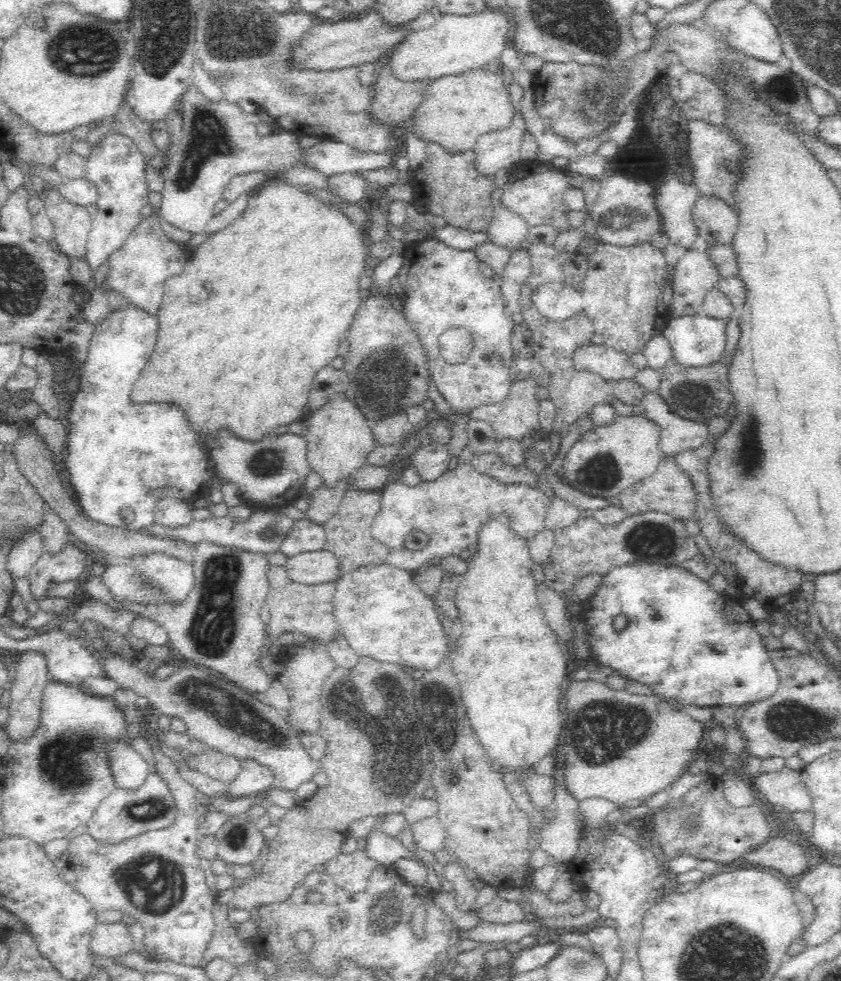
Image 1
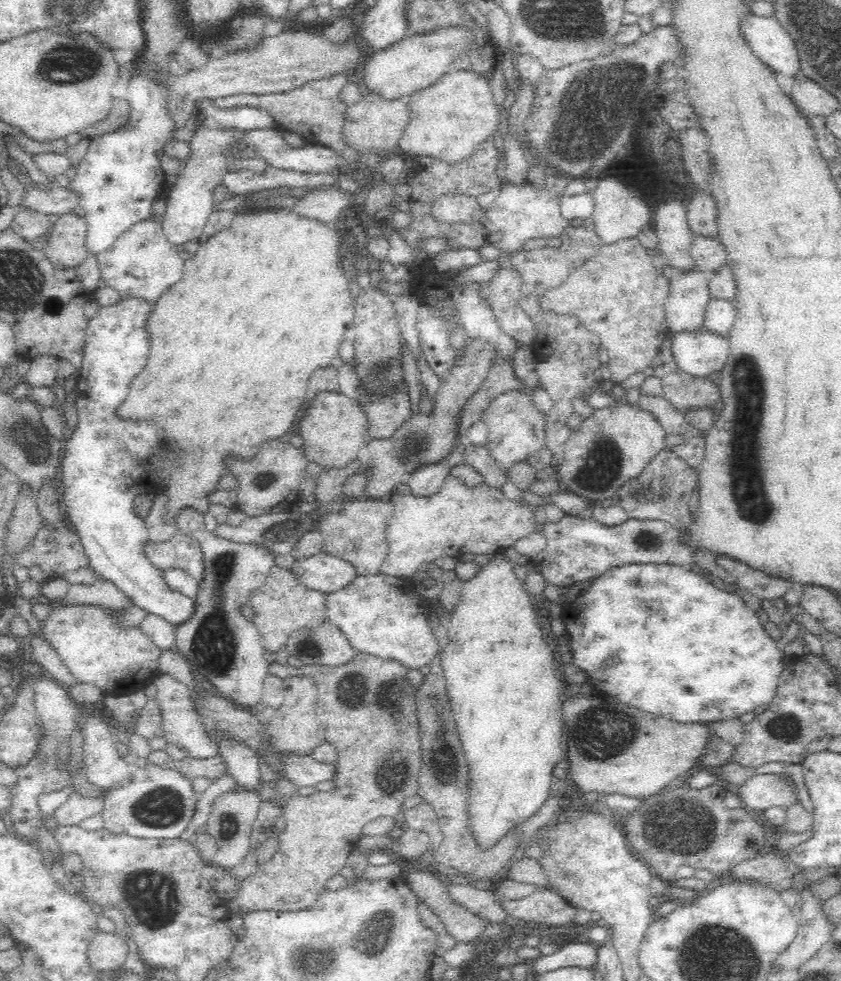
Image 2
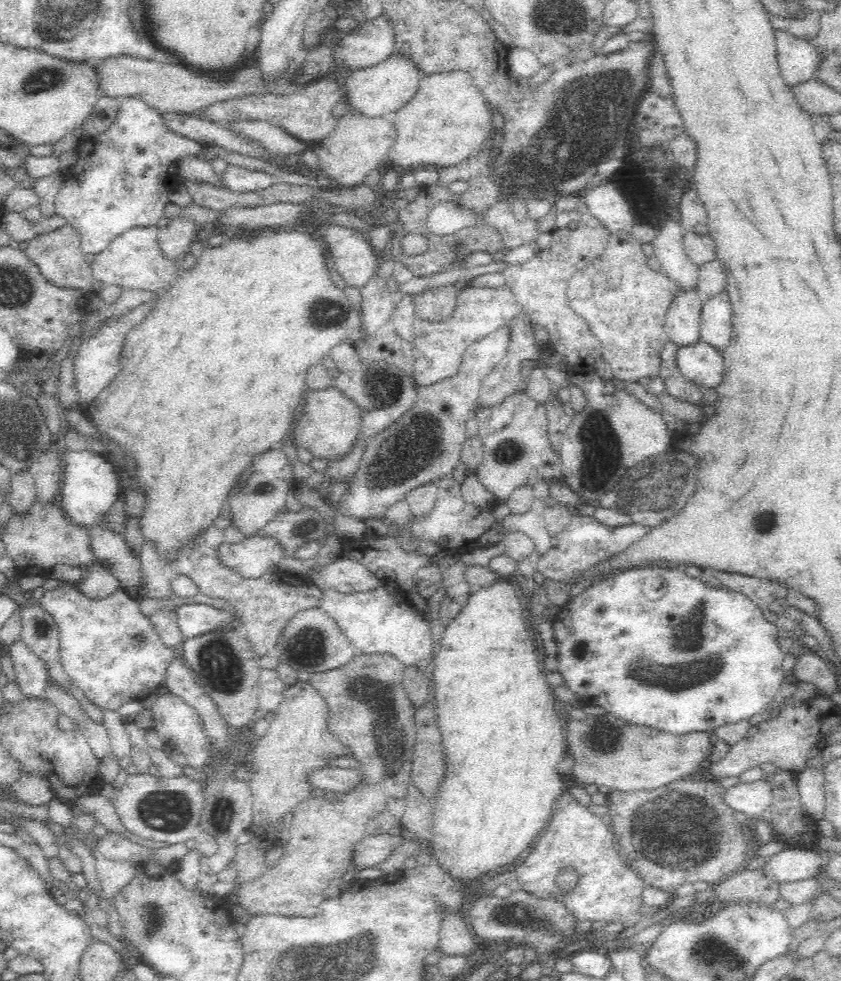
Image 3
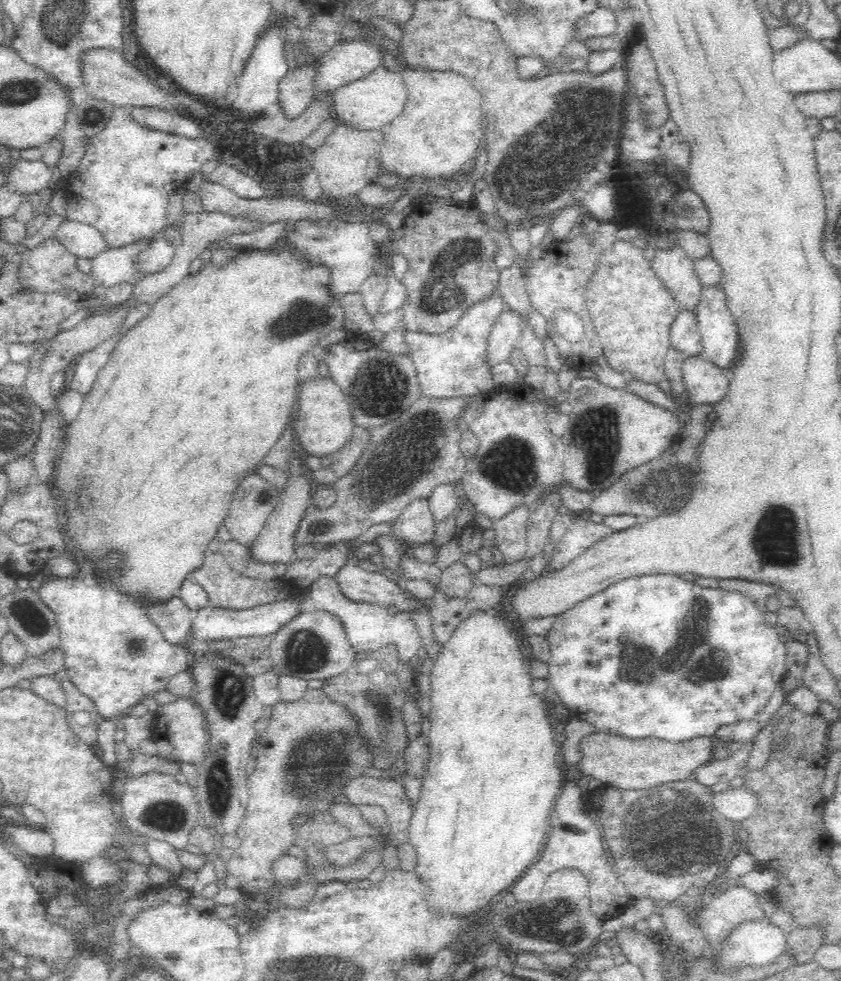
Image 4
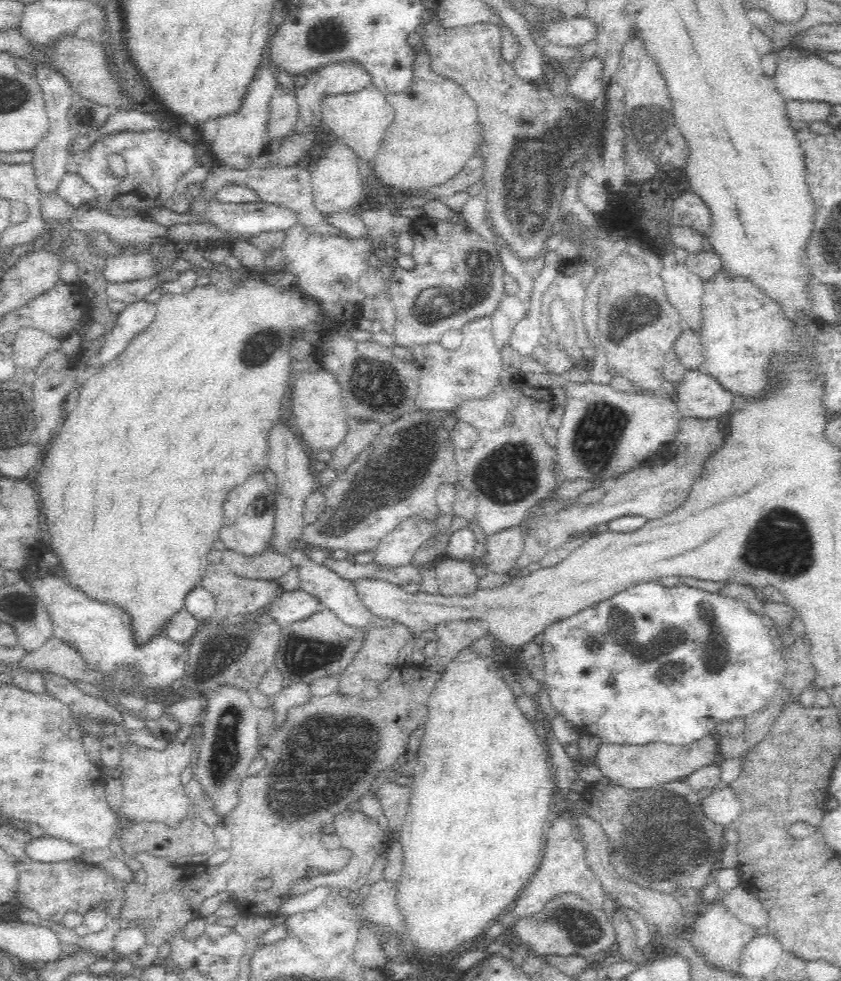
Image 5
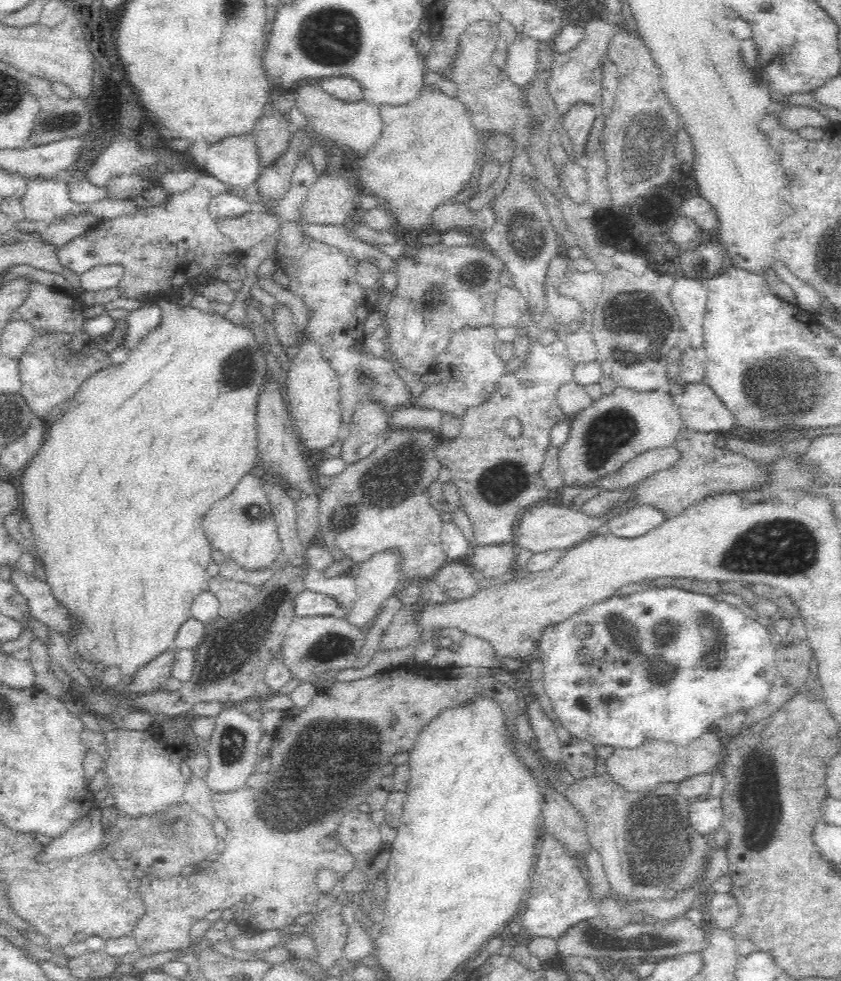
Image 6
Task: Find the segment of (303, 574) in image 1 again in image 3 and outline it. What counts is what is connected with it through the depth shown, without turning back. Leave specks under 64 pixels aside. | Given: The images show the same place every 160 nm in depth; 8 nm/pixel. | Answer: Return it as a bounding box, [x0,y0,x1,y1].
[309,555,384,594]

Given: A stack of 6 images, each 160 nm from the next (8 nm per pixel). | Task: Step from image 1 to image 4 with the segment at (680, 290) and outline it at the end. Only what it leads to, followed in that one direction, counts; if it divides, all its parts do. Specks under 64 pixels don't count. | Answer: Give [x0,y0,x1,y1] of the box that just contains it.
[669,310,701,358]

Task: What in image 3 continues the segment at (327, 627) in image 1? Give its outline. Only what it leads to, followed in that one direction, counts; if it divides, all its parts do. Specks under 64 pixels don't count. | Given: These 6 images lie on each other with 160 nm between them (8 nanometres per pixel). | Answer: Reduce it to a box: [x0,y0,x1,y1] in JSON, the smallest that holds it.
[172,538,321,656]

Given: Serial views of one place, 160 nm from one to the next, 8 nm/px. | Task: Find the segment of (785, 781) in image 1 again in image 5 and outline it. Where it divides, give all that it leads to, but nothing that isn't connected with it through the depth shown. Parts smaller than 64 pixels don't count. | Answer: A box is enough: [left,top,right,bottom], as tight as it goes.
[699,785,738,829]

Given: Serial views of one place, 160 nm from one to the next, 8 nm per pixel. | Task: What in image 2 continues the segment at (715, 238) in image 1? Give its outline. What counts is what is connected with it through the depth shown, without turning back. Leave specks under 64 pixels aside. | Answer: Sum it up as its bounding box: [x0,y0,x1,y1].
[686,192,716,237]

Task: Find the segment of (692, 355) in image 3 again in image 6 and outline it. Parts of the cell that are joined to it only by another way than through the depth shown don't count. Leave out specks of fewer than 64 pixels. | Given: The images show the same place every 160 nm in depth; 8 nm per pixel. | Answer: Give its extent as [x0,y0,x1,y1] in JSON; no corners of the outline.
[678,382,733,436]

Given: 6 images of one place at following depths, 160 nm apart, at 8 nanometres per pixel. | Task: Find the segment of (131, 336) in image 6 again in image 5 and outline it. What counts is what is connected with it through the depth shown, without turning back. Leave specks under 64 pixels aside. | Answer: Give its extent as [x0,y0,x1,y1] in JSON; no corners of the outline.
[100,301,157,364]

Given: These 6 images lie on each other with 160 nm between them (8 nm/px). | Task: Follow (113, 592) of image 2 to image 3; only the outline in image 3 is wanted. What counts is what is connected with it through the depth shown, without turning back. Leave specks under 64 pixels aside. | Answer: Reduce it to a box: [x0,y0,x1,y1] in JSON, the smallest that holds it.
[77,558,122,596]

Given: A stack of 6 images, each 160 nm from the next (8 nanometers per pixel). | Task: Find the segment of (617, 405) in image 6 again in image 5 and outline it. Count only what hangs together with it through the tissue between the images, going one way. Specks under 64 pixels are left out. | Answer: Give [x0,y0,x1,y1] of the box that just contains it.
[553,382,683,480]

